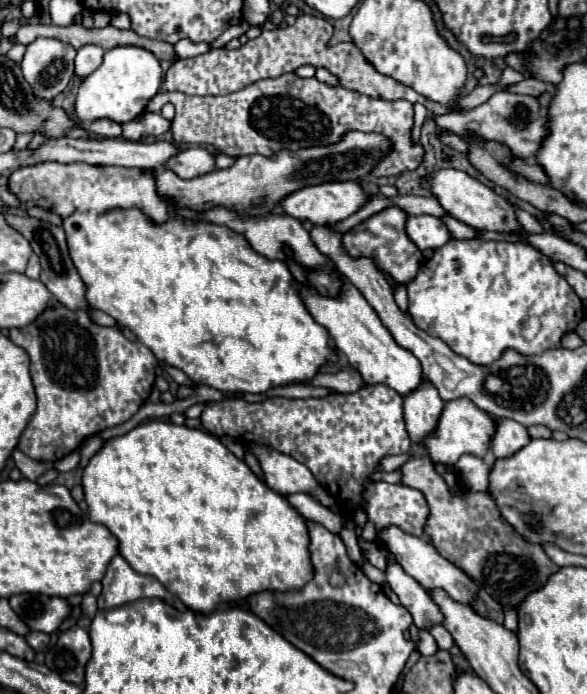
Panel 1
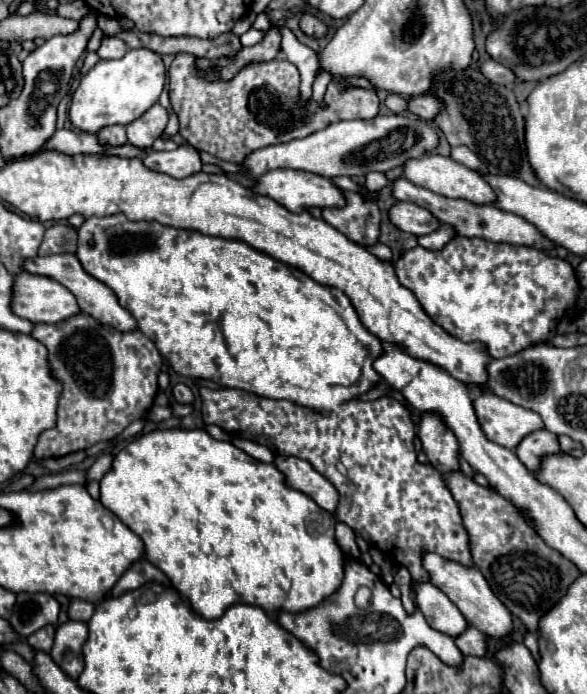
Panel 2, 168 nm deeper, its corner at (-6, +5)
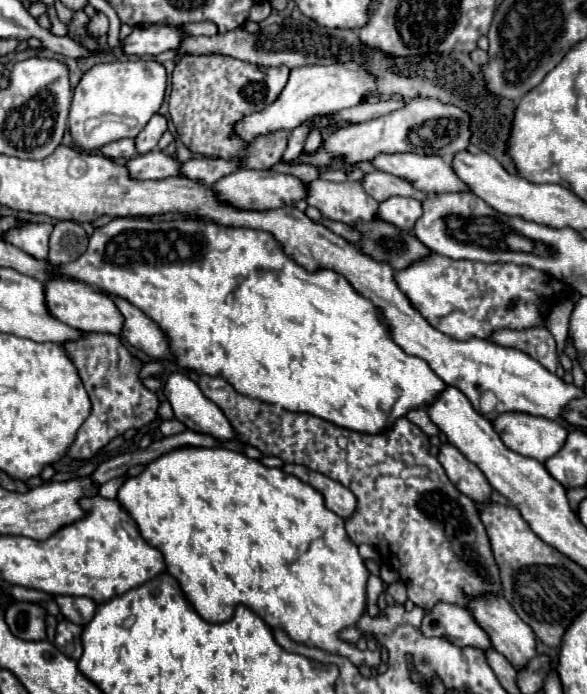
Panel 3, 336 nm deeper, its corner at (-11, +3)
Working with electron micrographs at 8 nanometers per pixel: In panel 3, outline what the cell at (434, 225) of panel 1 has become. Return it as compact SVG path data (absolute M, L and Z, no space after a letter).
M390 197L386 201L380 203L378 207L378 215L396 225L398 229L414 229L416 221L420 219L420 201L416 199L408 199L408 197Z

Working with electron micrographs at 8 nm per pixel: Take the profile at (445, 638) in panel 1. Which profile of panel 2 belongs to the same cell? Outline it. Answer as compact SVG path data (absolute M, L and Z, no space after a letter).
M469 627L465 633L461 633L455 639L455 645L463 651L463 655L473 655L473 657L487 655L487 641L475 627Z

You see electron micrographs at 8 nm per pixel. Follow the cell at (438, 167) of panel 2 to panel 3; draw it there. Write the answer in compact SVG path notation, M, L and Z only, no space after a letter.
M394 153L378 155L372 165L380 171L402 177L410 181L416 189L426 193L456 193L456 189L470 191L456 173L452 173L452 163L438 155L416 155L416 153Z

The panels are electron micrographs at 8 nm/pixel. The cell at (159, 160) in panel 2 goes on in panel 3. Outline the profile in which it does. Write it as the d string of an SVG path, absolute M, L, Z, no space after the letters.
M160 149L138 155L126 163L130 175L134 179L166 179L180 173L182 161L178 157L170 157Z

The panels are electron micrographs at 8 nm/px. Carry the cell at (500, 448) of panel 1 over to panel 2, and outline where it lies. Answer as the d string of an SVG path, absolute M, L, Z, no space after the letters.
M539 429L535 433L531 433L527 439L523 439L519 443L519 447L515 449L517 457L523 461L523 465L531 471L539 471L539 465L541 465L541 459L545 455L553 455L553 453L559 453L561 447L559 447L559 441L557 441L557 435L547 431L547 429Z

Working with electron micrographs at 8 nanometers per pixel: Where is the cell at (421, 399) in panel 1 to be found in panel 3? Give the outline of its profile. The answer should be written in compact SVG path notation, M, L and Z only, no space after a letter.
M444 443L438 451L438 461L444 467L448 479L460 489L464 495L474 499L476 503L486 503L490 499L492 487L486 481L484 473L470 463L454 445Z

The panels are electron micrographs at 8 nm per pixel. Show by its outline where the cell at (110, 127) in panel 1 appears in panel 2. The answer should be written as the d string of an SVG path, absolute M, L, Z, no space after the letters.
M111 125L111 127L105 127L97 133L97 139L101 145L111 145L111 147L119 147L119 145L125 145L127 143L127 137L125 137L125 127L123 125Z

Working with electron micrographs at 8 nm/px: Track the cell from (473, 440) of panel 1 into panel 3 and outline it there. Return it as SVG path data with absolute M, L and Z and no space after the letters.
M502 413L492 425L508 449L540 463L552 457L568 435L556 421L544 421L544 417L532 417L530 413Z

